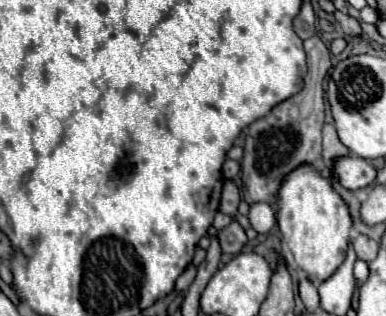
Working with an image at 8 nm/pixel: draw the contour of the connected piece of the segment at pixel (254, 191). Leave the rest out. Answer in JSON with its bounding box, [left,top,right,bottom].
[242,36,330,204]

